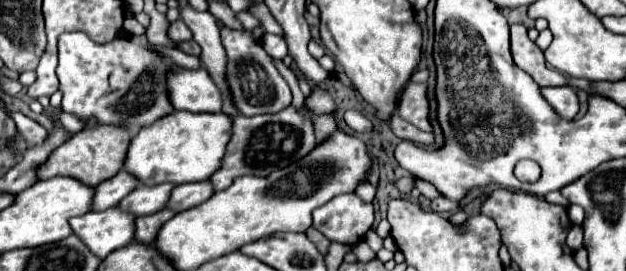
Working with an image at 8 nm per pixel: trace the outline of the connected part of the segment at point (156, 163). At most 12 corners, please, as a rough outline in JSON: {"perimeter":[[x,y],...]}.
{"perimeter":[[172,112],[132,138],[146,186],[208,180],[234,120]]}

